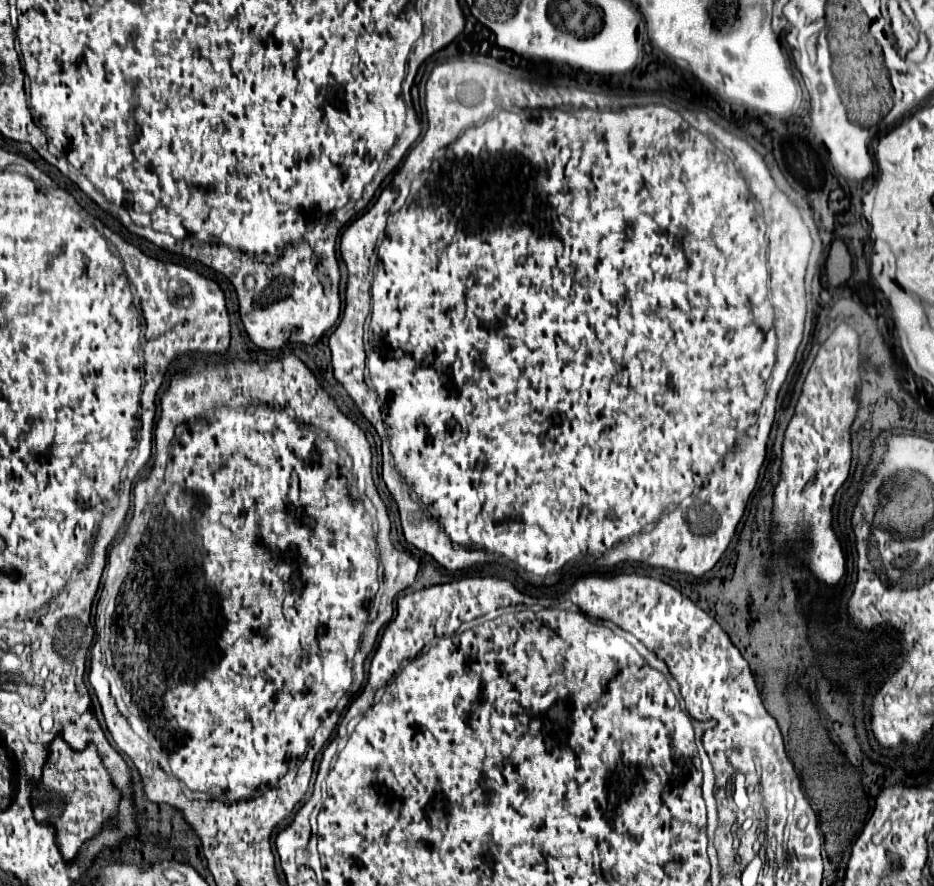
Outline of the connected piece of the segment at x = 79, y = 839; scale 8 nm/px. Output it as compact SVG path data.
M56 738L50 744L50 758L44 766L42 782L32 790L32 802L34 816L54 824L64 858L74 858L78 848L98 834L102 824L116 814L118 800L120 794L114 790L94 746L88 746L84 752L74 752L66 742L62 742L62 738Z

